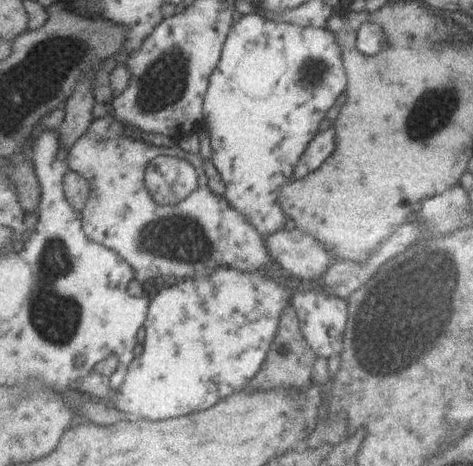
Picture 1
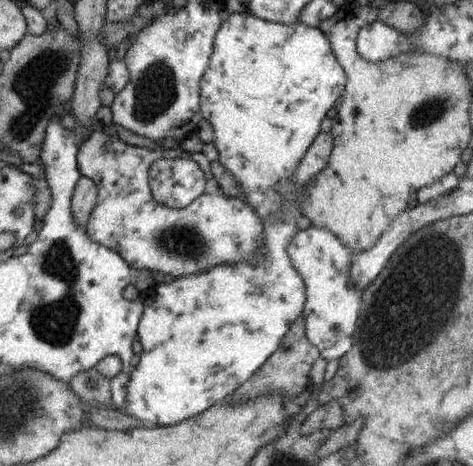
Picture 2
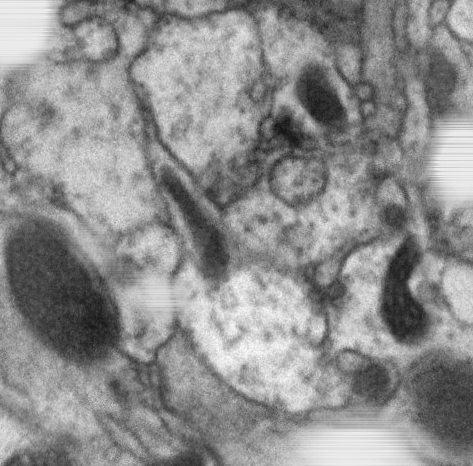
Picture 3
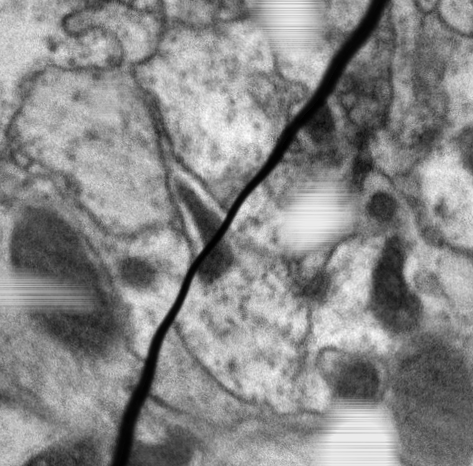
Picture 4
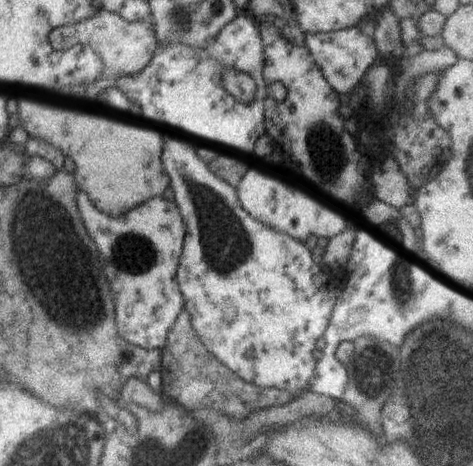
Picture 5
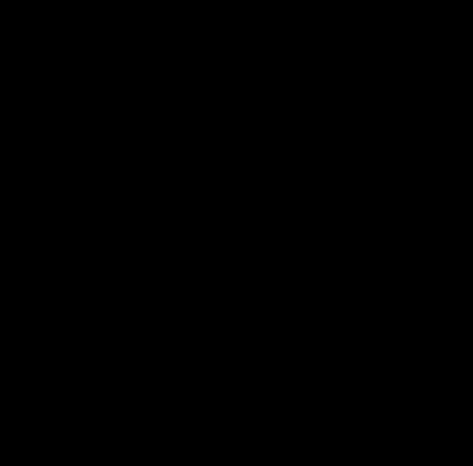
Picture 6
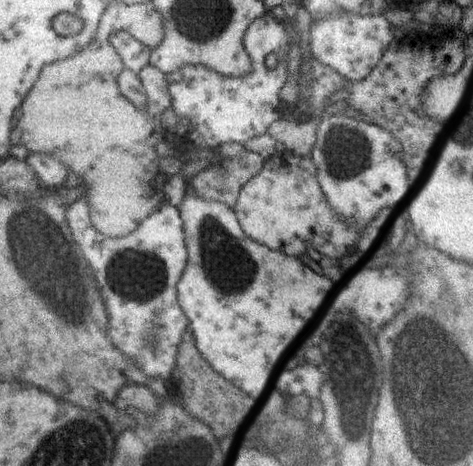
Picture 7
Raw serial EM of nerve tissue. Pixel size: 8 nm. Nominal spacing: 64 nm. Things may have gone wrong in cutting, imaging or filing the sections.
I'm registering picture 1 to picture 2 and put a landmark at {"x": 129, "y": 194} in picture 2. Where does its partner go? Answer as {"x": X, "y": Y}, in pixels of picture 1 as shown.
{"x": 125, "y": 191}

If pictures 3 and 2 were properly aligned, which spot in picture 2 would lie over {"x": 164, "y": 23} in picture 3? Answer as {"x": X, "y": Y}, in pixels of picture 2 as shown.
{"x": 309, "y": 30}

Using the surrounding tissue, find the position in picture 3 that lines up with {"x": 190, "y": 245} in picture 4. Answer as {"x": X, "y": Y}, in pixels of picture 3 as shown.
{"x": 176, "y": 238}

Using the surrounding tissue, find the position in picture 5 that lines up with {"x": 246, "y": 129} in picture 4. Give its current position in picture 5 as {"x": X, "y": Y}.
{"x": 225, "y": 131}

